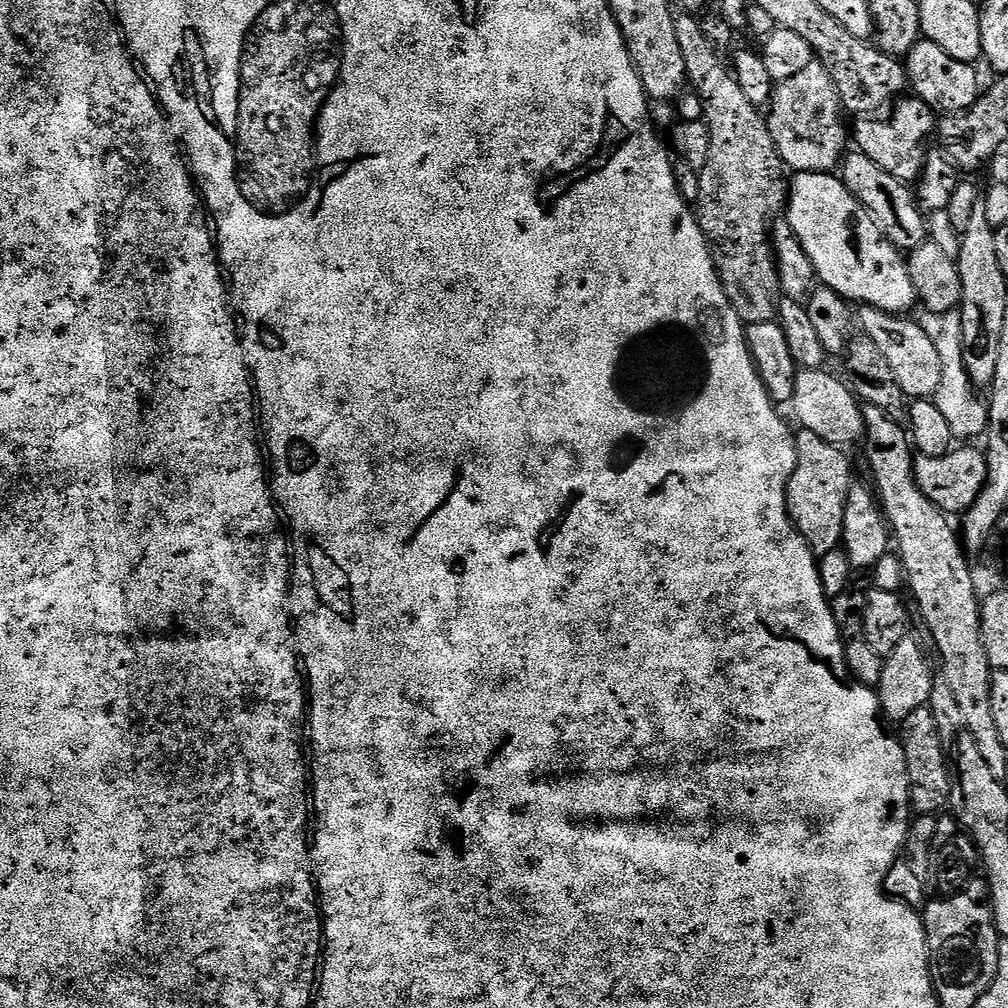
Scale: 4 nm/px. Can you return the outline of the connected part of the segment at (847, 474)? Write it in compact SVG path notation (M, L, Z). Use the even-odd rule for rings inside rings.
M801 427L795 433L796 469L788 483L788 517L810 546L813 556L819 558L830 550L841 547L846 518L846 494L854 482L852 464L843 447L824 441L817 434Z

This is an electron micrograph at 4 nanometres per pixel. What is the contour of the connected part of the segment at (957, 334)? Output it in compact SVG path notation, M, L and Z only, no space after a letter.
M959 311L948 312L939 321L940 336L935 337L938 346L938 358L942 358L942 386L938 386L935 394L938 410L950 425L953 437L960 442L972 442L975 436L983 437L988 431L988 417L990 408L987 403L980 401L978 391L966 370L964 361L964 343L962 342L962 318Z

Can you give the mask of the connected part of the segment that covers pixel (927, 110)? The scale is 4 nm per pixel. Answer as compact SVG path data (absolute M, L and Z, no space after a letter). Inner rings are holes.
M915 98L897 99L891 112L892 117L889 120L880 120L884 118L857 119L856 128L854 124L854 144L873 162L878 162L878 166L882 166L886 174L894 174L894 178L911 185L919 181L927 166L929 151L938 136L938 116L930 105Z

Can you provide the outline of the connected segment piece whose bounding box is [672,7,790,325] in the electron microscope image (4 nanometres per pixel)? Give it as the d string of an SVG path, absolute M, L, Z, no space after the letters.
M677 7L672 13L674 34L678 34L678 46L682 46L682 58L686 58L687 83L691 91L700 97L704 107L703 121L710 130L710 158L706 166L699 169L700 185L698 198L694 202L696 221L708 237L711 245L716 272L724 287L726 298L734 306L745 325L776 320L779 314L782 293L780 275L776 269L776 254L770 243L773 224L785 215L788 207L789 181L784 180L786 165L774 146L772 131L768 129L765 113L750 102L746 90L736 81L735 71L724 65L722 57L716 53L710 37L704 33L702 25L693 13Z

